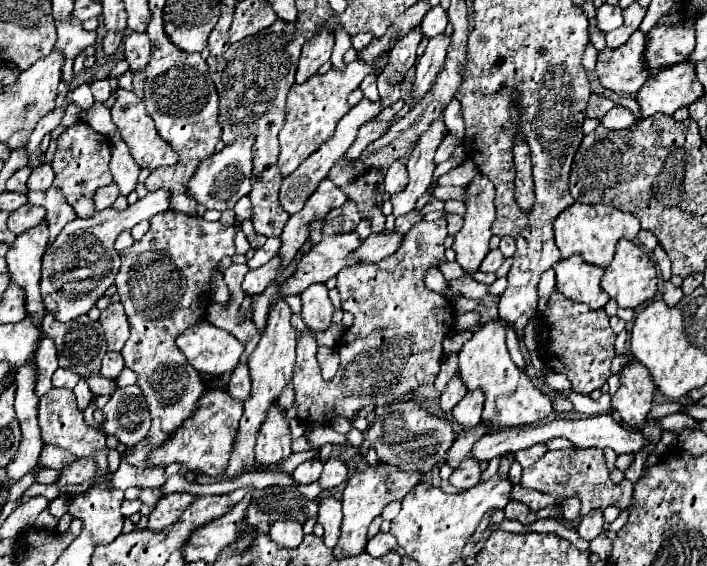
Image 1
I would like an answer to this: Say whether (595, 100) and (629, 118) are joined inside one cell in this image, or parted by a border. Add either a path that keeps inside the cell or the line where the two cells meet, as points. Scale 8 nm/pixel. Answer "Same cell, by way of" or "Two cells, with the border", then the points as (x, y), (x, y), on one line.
Two cells, with the border (599, 120), (602, 116), (604, 116), (606, 112), (612, 110), (612, 108), (614, 108), (615, 105)

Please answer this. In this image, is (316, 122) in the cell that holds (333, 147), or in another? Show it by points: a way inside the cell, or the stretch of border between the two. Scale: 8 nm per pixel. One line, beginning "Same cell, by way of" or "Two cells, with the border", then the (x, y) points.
Two cells, with the border (299, 167), (329, 137), (332, 137), (340, 118), (347, 114), (351, 108)

